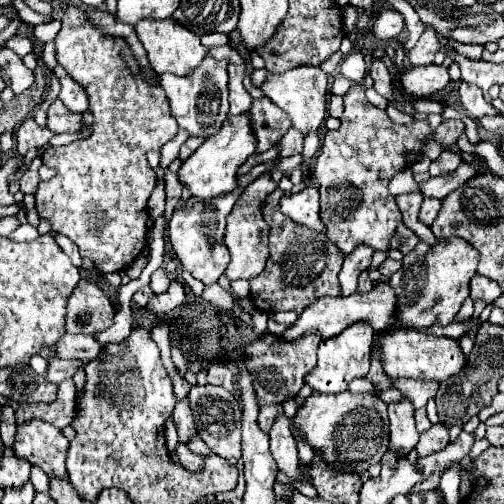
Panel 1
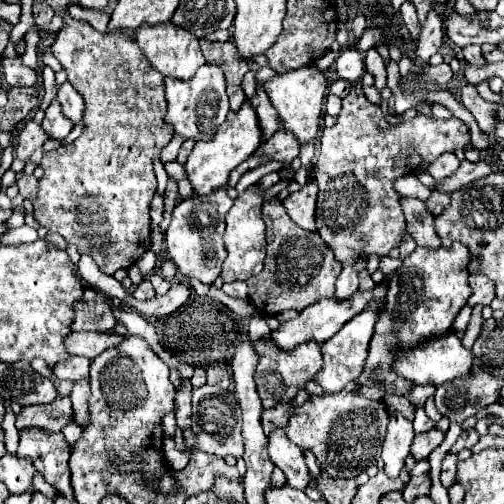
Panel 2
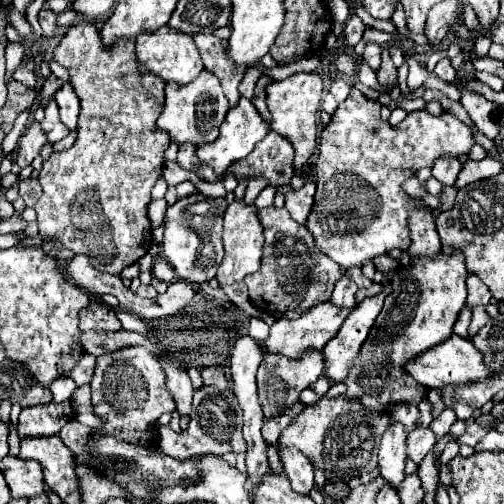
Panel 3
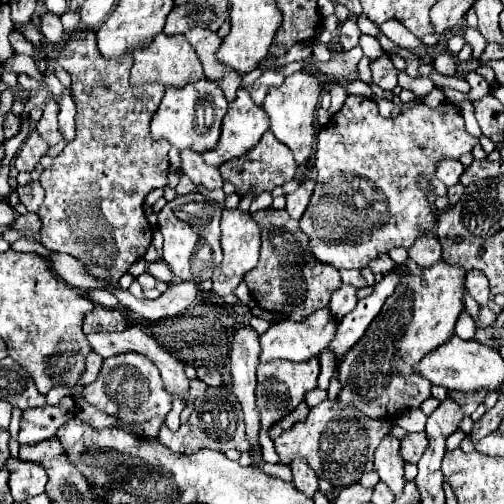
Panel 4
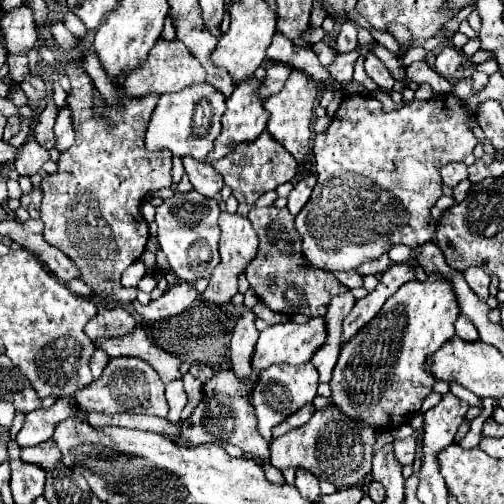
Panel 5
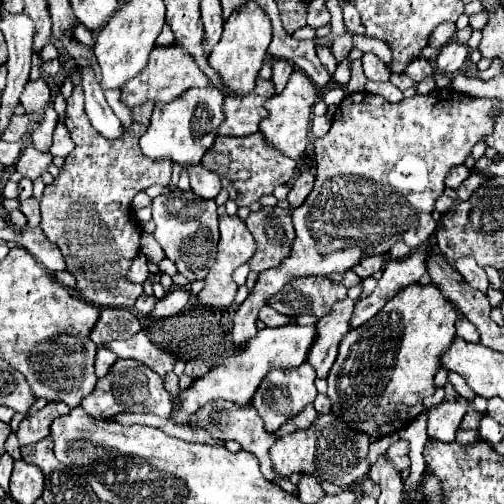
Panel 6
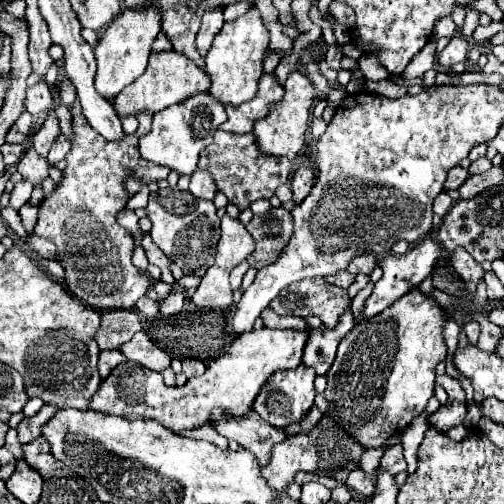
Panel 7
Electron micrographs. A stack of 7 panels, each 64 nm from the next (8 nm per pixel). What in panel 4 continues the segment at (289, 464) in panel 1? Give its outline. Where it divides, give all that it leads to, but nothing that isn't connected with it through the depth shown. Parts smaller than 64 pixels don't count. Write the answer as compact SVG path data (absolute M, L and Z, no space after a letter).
M296 458L296 460L292 460L290 468L292 468L292 476L294 476L294 486L300 492L304 492L306 496L312 496L318 490L318 478L312 472L312 468L308 466L308 462Z

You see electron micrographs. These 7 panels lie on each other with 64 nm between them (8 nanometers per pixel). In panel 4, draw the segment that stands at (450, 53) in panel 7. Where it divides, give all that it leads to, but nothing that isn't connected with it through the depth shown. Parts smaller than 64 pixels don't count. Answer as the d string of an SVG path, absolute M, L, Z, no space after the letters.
M448 52L440 54L436 60L434 60L434 70L438 74L444 74L444 76L454 76L456 74L456 58Z

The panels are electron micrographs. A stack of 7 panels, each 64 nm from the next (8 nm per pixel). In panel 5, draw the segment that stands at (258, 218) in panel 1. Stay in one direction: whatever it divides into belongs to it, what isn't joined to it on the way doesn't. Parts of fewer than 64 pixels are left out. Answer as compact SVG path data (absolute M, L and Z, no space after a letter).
M228 212L220 214L220 230L222 230L222 238L220 238L222 260L212 272L210 284L204 292L204 298L210 302L216 302L216 304L228 304L230 298L238 292L238 276L246 270L246 266L252 262L252 258L258 252L258 236L256 236L256 232L246 216L228 214Z

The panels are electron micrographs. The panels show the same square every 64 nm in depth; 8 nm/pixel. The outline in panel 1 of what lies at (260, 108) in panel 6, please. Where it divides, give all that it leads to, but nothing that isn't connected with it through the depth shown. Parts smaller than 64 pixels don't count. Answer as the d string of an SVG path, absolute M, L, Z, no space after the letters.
M250 114L230 116L216 136L206 138L206 142L180 166L178 180L192 192L192 196L210 200L222 192L232 192L236 188L236 172L256 150L256 138L250 128Z

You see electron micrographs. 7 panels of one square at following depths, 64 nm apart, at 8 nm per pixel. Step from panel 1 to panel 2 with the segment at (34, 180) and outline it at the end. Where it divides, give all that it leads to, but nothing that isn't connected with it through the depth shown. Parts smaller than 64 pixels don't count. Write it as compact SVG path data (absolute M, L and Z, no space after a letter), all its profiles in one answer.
M22 174L16 184L18 184L20 194L22 194L24 198L28 198L28 200L34 200L34 198L36 198L36 194L38 194L38 180L36 180L34 176Z

